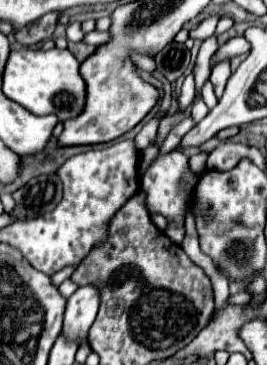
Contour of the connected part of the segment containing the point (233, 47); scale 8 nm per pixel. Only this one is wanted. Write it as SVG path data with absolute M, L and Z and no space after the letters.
M235 36L235 38L229 38L225 44L219 46L219 50L213 54L211 58L211 66L215 66L217 62L221 62L221 58L225 60L231 60L235 56L241 56L241 54L247 54L249 52L249 42L243 38L243 36Z

